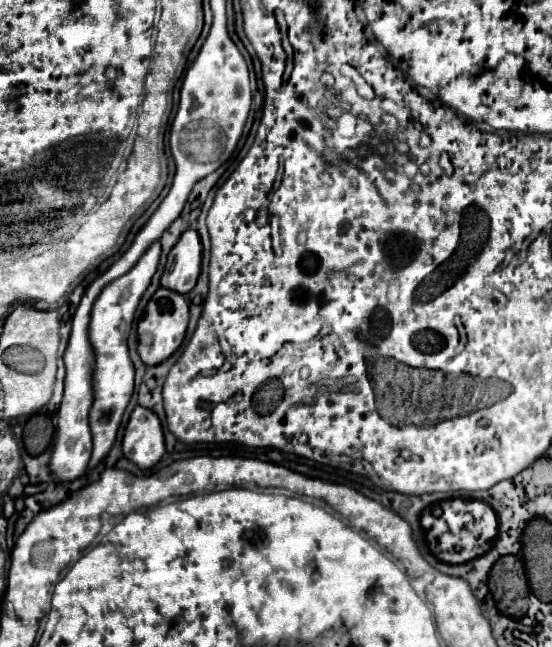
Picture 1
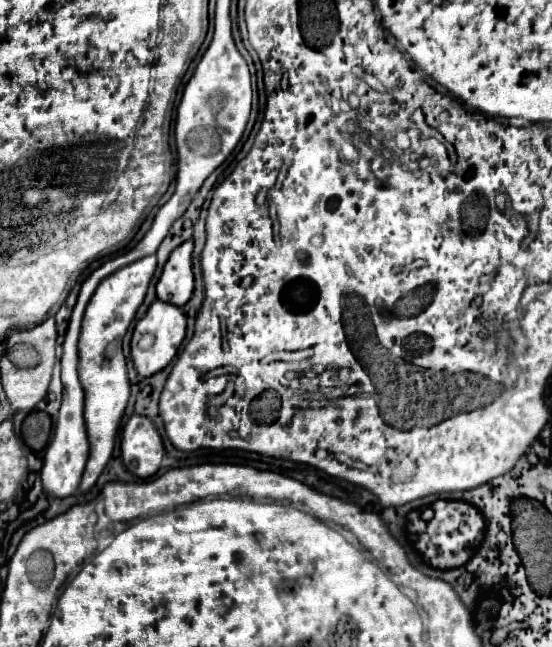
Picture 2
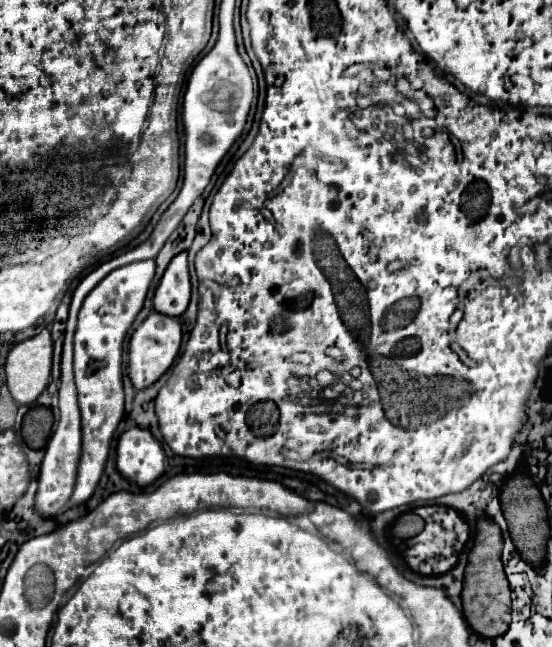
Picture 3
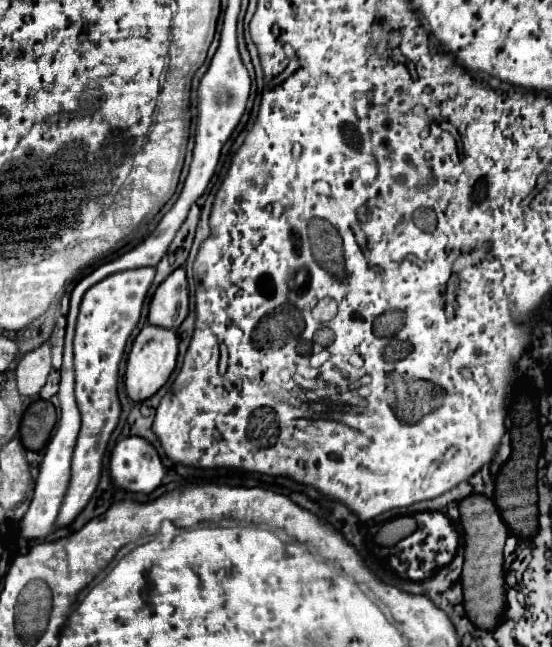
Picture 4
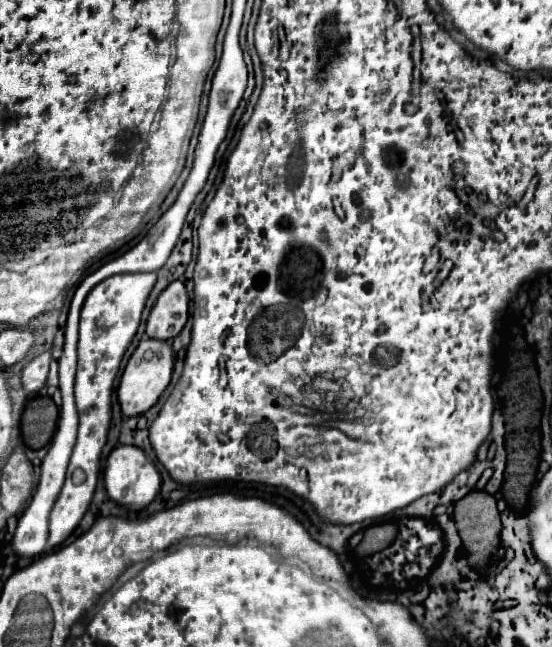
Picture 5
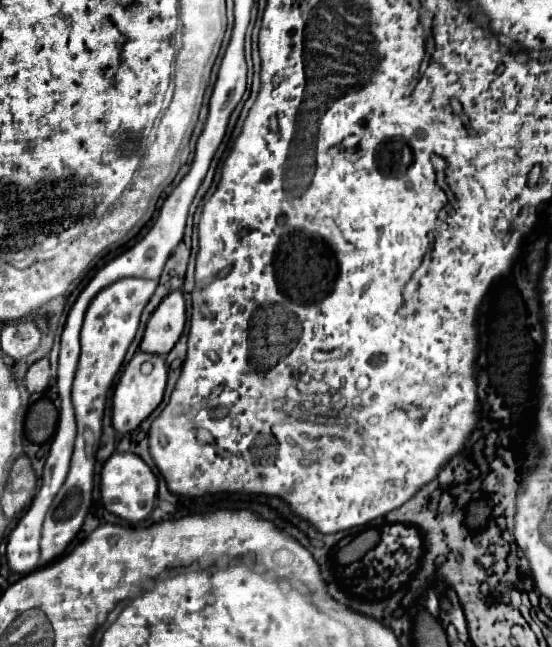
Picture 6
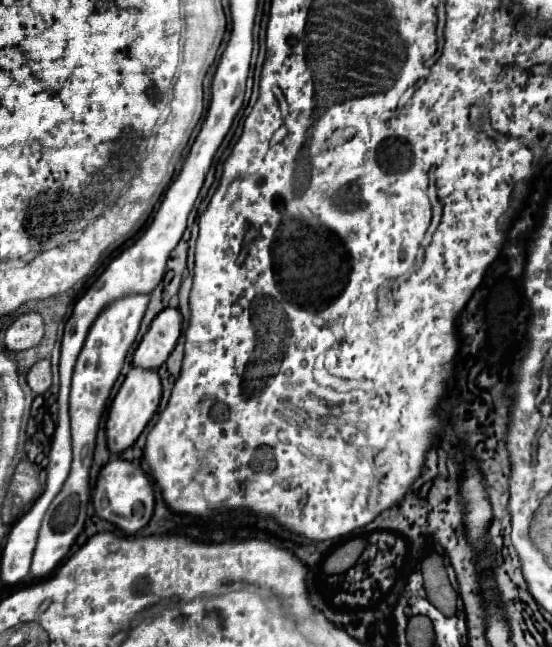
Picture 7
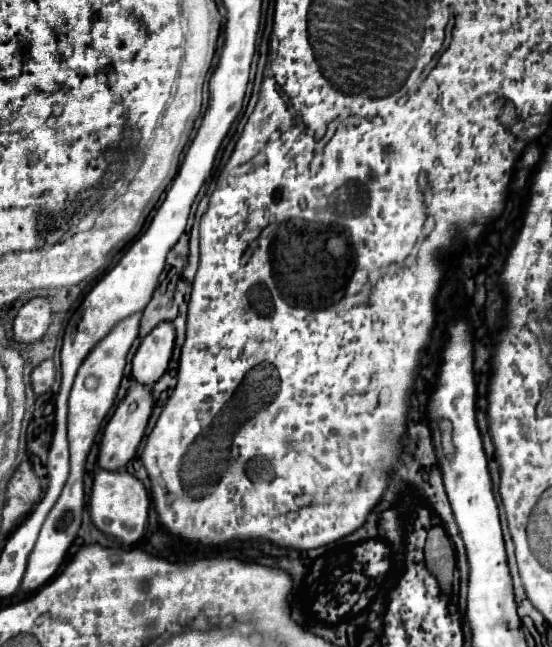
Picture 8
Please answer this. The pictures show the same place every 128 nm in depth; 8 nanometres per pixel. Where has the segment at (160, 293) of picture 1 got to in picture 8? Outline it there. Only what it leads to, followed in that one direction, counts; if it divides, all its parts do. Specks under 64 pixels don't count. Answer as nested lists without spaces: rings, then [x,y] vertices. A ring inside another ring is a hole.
[[[132,382],[126,396],[120,400],[120,404],[116,406],[112,418],[108,420],[108,424],[104,428],[104,436],[102,436],[102,444],[100,444],[100,456],[98,456],[98,464],[104,470],[122,468],[136,454],[136,448],[138,448],[138,444],[140,444],[142,436],[144,436],[144,430],[146,430],[148,418],[152,414],[152,408],[154,408],[152,386]]]

